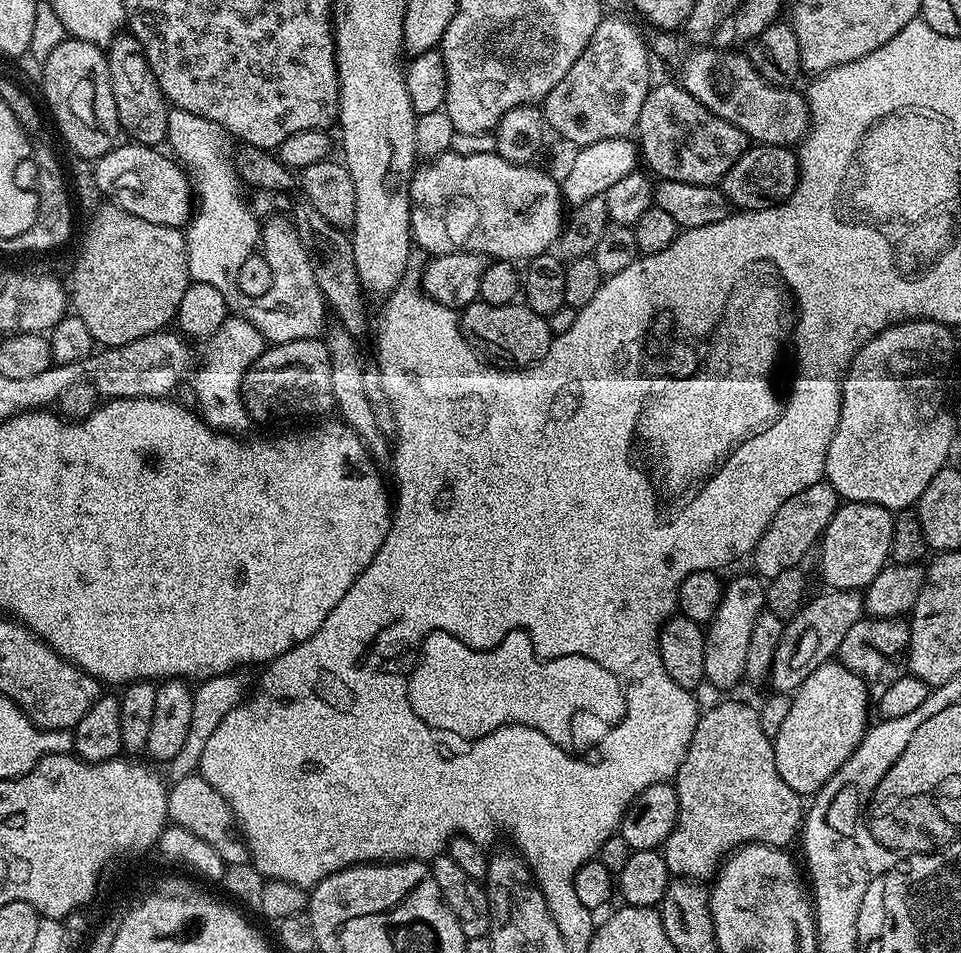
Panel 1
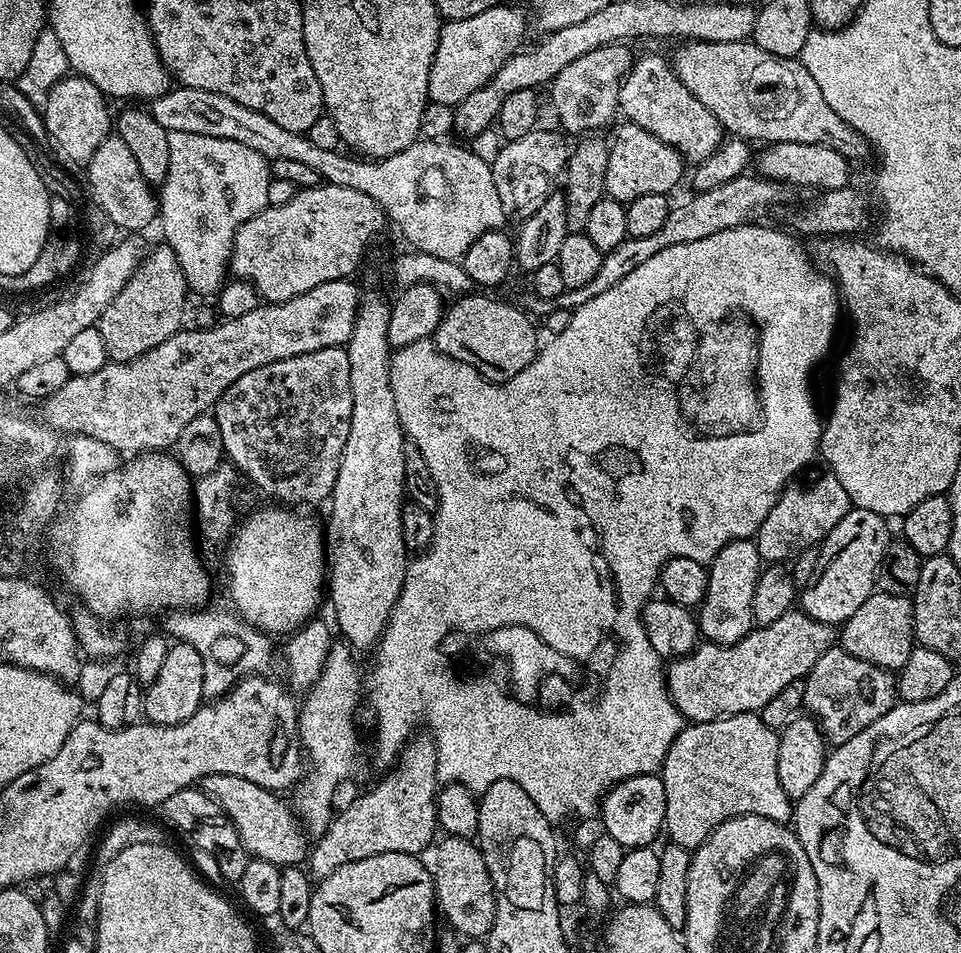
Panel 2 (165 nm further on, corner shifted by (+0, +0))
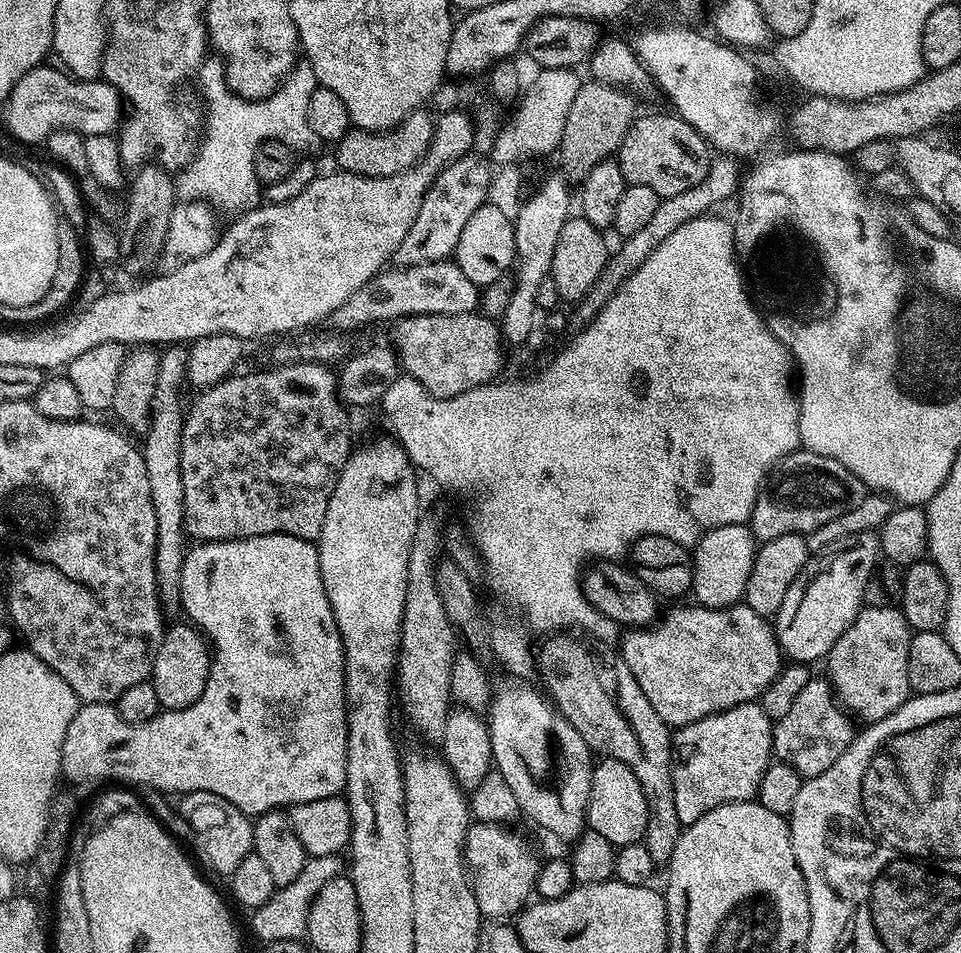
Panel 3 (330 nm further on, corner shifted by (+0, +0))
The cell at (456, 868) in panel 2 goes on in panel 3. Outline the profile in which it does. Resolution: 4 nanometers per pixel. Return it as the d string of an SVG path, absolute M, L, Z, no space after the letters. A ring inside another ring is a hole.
M479 822L469 823L468 833L466 834L466 842L464 843L464 865L468 867L468 881L472 884L472 889L474 890L474 898L478 902L478 910L480 911L481 917L487 918L488 916L492 922L504 922L504 920L509 916L509 918L515 917L517 913L521 911L533 899L536 890L536 876L540 873L540 864L538 859L536 860L536 852L532 848L527 848L522 841L516 836L511 836L508 833L509 829L507 827L498 824L481 824Z

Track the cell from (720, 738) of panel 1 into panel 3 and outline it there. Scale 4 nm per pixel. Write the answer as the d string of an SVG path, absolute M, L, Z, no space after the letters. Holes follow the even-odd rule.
M753 702L675 729L672 738L674 810L678 810L681 825L690 825L723 804L755 797L762 774L766 774L774 760L773 727L774 721L760 709L759 703Z

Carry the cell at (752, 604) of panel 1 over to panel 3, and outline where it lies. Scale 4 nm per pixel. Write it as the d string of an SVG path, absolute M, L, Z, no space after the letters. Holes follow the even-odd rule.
M748 524L718 526L704 533L692 552L692 590L695 603L705 608L730 608L743 601L758 541Z

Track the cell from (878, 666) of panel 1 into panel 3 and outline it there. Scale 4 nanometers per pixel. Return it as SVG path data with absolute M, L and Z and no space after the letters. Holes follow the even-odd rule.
M809 678L806 687L798 693L790 714L775 721L772 755L779 763L793 768L802 778L817 776L830 770L830 766L842 758L842 754L856 739L858 732L852 729L852 724L853 717L838 703L831 683L824 678Z

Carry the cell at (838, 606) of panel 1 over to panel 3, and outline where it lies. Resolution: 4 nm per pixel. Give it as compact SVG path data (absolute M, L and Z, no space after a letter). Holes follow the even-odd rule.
M695 602L679 606L672 606L668 613L665 611L660 619L643 627L634 628L625 631L624 641L623 636L619 641L619 655L624 657L626 666L630 666L630 674L634 674L634 682L638 682L638 686L642 686L642 694L646 694L646 698L650 702L650 706L654 706L654 710L658 710L658 718L662 718L662 722L671 726L673 729L681 728L687 724L698 722L707 716L713 716L716 712L725 712L739 704L750 704L759 701L760 695L766 690L766 686L770 686L770 682L774 682L774 678L780 673L782 667L782 653L780 643L776 640L775 627L765 617L754 614L754 610L750 610L750 606L746 603L733 604L730 608L705 608Z

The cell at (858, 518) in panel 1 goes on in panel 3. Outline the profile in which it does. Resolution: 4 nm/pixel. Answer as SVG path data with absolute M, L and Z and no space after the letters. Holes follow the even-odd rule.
M876 532L850 534L850 538L842 538L821 552L809 555L802 574L798 574L790 590L786 590L786 599L774 617L776 640L789 661L823 661L827 657L834 642L846 634L861 608L865 607L866 582L876 571L881 556Z

